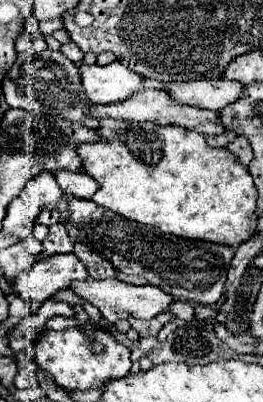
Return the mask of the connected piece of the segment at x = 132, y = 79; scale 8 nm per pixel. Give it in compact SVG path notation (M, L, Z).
M114 61L106 67L84 65L82 69L82 87L88 99L94 105L114 105L122 103L144 89L144 77L136 71L130 71L126 65Z

